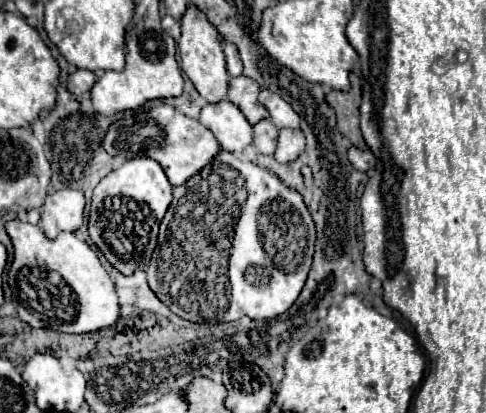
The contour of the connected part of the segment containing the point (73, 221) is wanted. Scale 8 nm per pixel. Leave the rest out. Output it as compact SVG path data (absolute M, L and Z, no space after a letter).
M72 188L50 192L42 206L40 226L48 238L58 236L60 230L74 232L84 222L84 194Z

